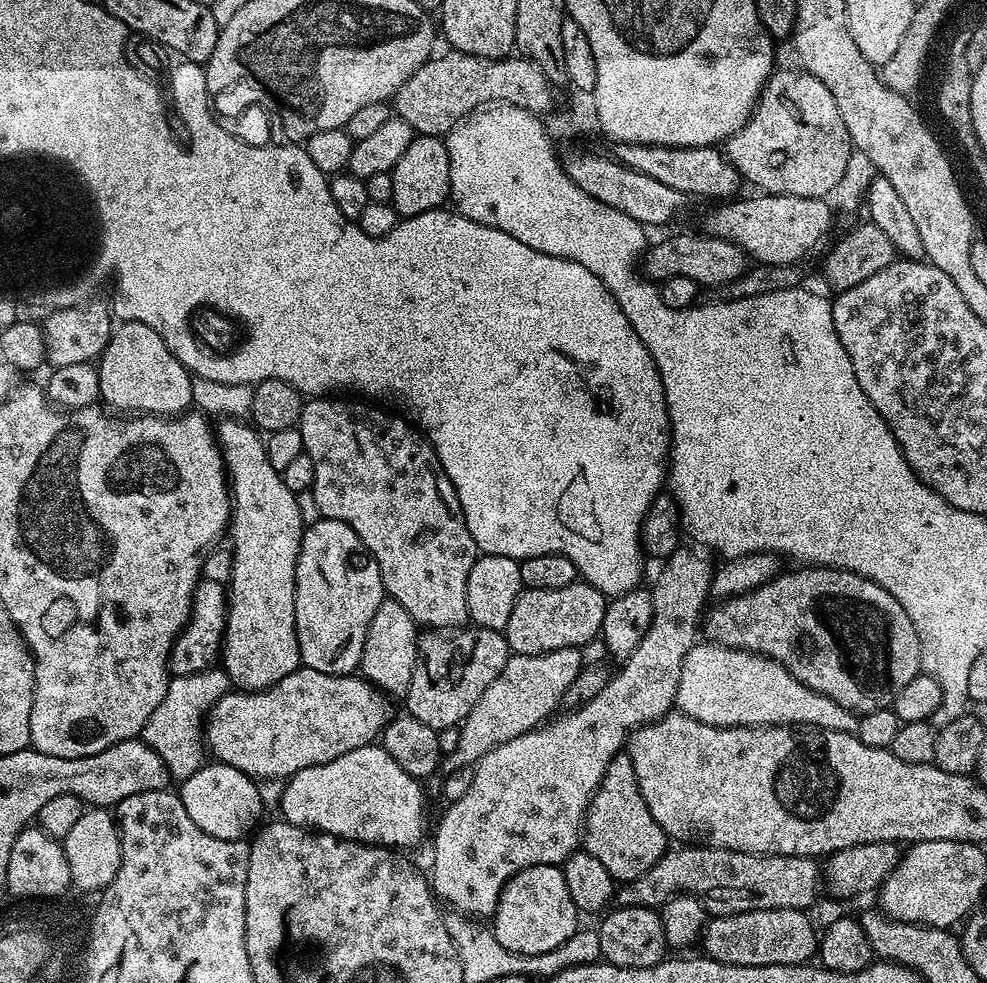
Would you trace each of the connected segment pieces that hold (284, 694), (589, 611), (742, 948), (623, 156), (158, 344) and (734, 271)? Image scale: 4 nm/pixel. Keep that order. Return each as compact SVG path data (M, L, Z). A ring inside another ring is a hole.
M303 666L295 668L290 674L286 674L286 678L282 678L282 682L278 682L274 686L264 688L260 692L245 692L243 690L230 690L223 696L218 703L212 707L212 711L206 716L206 746L212 752L217 761L230 766L237 767L238 770L244 771L250 777L257 781L266 780L284 780L295 775L296 772L304 767L314 767L322 763L333 762L342 754L347 754L350 750L356 750L358 747L366 747L371 745L383 733L385 726L391 722L394 715L392 709L393 701L388 693L381 691L375 684L369 683L363 676L359 674L349 674L346 676L335 676L334 674L322 674L322 670L310 670Z
M587 582L562 586L562 590L524 588L518 602L514 602L514 610L510 610L510 622L506 622L502 631L509 649L517 656L533 656L563 648L582 649L584 644L600 636L607 605L608 600L602 593Z
M775 908L712 916L704 926L703 955L730 966L790 966L809 963L818 952L818 928L812 925L808 915L807 911L798 908Z
M619 143L614 151L615 159L628 168L638 170L655 178L666 186L673 187L685 196L718 198L726 200L733 197L742 184L742 177L725 153L717 147L660 147L657 144Z
M137 320L121 323L113 331L104 353L98 357L98 367L100 400L117 413L168 418L183 413L193 403L192 376L188 369L170 354L157 332Z
M699 235L672 236L669 240L658 241L657 244L655 241L642 257L643 275L653 282L663 282L675 276L694 278L694 282L701 286L707 284L723 286L745 275L746 253L738 246L734 246L734 242L726 242L717 236Z

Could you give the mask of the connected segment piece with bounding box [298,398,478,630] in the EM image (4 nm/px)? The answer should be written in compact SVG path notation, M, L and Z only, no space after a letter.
M312 398L307 401L300 415L298 425L304 443L304 455L309 456L314 462L314 482L310 491L314 494L314 502L318 502L318 510L325 520L346 522L362 538L369 554L378 562L380 577L384 583L384 591L391 599L406 606L410 618L414 618L417 625L425 629L434 628L459 628L469 623L468 607L466 606L466 582L470 578L470 570L474 566L478 549L474 538L470 538L470 530L466 530L466 518L462 514L462 506L458 502L458 494L442 466L438 462L438 454L432 448L432 443L425 433L417 430L403 415L393 414L391 411L383 412L383 407L368 404L351 404L351 399L332 400L336 398Z

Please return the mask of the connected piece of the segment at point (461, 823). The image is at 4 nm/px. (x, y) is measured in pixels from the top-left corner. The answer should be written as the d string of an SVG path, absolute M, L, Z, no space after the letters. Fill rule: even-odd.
M681 546L673 556L659 565L660 573L656 581L650 584L650 626L644 632L642 642L638 642L638 650L634 650L634 654L630 654L630 658L619 665L620 673L617 676L615 673L608 685L594 694L594 698L590 698L590 702L579 705L575 710L568 710L565 716L557 715L518 738L510 738L510 742L502 742L502 746L490 750L476 761L472 768L474 782L470 782L470 790L466 790L462 798L447 805L448 809L436 828L430 883L433 893L445 905L448 903L461 916L491 918L503 887L512 875L524 867L539 864L563 865L577 851L582 840L588 803L592 801L593 794L606 774L606 766L610 766L615 756L621 755L628 737L636 729L644 724L653 724L673 711L682 662L698 642L702 613L710 600L714 564L707 558L703 551L695 547Z

